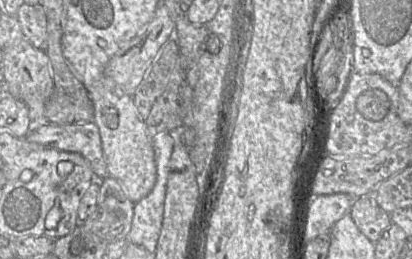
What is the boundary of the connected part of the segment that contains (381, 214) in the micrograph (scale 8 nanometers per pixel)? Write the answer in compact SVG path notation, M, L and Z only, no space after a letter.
M370 195L356 198L352 202L349 213L360 232L374 243L392 223L390 214Z

